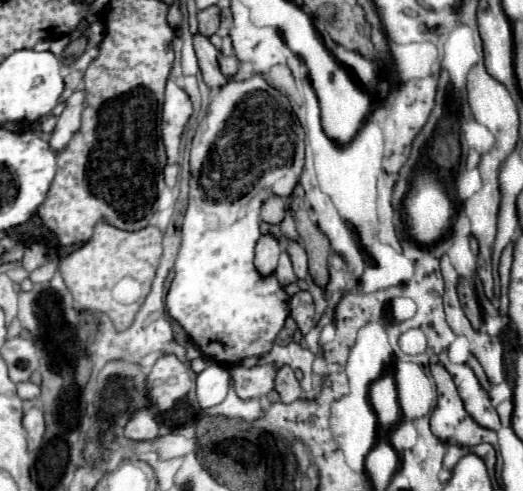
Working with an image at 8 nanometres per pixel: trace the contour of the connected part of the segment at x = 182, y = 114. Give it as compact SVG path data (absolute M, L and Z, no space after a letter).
M167 80L161 117L161 139L165 142L169 164L177 162L183 128L191 116L191 100L183 88Z

